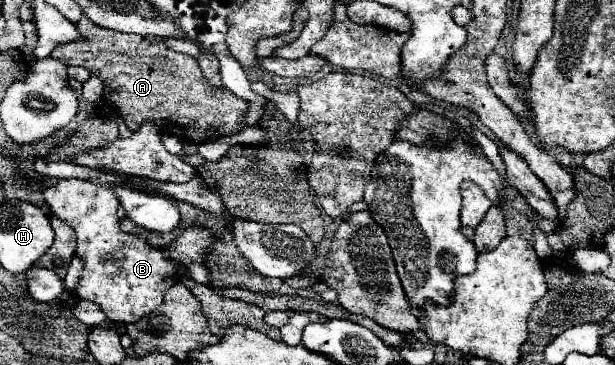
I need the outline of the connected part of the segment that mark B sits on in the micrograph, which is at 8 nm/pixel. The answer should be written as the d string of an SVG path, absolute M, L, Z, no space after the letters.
M59 180L45 190L45 200L51 212L77 234L77 256L85 260L85 270L75 288L77 296L99 304L109 320L131 324L153 312L163 302L163 294L177 282L175 264L185 264L195 282L209 284L209 272L203 264L205 252L211 246L207 230L189 228L179 234L169 250L157 250L145 240L121 232L117 218L119 200L105 186L85 180Z

